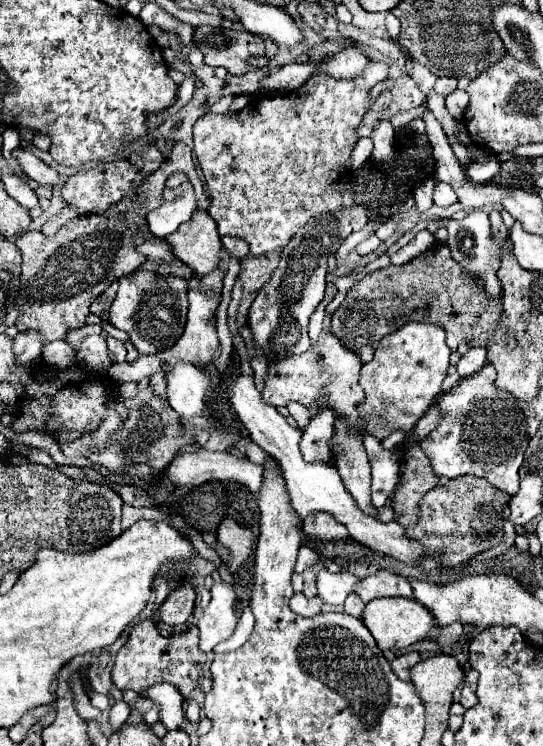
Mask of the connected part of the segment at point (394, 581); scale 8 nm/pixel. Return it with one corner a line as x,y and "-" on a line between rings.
378,570
374,576
368,576
358,582
356,594
362,598
362,602
370,602
374,598
384,598
384,596
404,596
412,598
412,586
404,576
392,574
388,570

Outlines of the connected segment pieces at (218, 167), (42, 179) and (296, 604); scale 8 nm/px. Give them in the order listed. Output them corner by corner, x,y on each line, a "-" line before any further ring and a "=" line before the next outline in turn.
372,60
368,64
368,68
352,78
352,80
336,80
336,78
330,78
326,74
314,74
308,84
300,86
298,90
292,90
288,94
278,94
278,96
264,96
264,98
254,98
246,108
242,108
240,112
226,112
226,114
204,114
196,124
194,124
194,154
198,158
198,164
206,176
206,184
208,184
208,190
210,190
210,198
212,198
212,204
208,208
208,214
216,220
218,224
218,232
220,234
230,234
230,236
236,236
236,238
242,238
248,242
250,246
250,254
252,256
260,256
260,254
266,254
266,252
278,252
282,250
290,238
302,228
306,226
314,216
322,214
322,212
336,212
336,210
350,210
356,206
356,200
354,200
354,186
350,184
352,176
350,176
350,170
346,168
346,162
358,142
358,126
362,122
362,116
366,114
368,110
368,102
370,102
370,88
374,88
380,80
388,78
388,66
386,62
378,62
378,60
=
16,148
12,152
12,156
18,160
18,164
22,166
22,170
26,172
26,176
32,178
32,180
36,180
40,186
56,188
60,184
60,174
54,168
50,168
48,164
44,164
40,158
36,158
30,150
=
294,594
290,598
292,612
296,612
300,616
316,616
320,612
320,606
322,606
322,600
318,596
312,600
306,600
302,594

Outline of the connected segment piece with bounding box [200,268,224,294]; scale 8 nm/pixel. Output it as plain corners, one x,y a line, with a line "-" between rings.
216,268
214,272
210,272
208,276
202,276
200,278
200,282
204,284
204,286
208,286
208,288
212,288
216,294
222,290
222,278
224,278
224,270
220,270
220,268

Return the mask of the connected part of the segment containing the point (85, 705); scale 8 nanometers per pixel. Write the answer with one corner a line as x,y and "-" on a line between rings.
78,674
72,677
71,688
74,694
74,706
76,711
86,721
96,719
100,714
100,710
96,710
91,704
86,692
84,691
83,682

